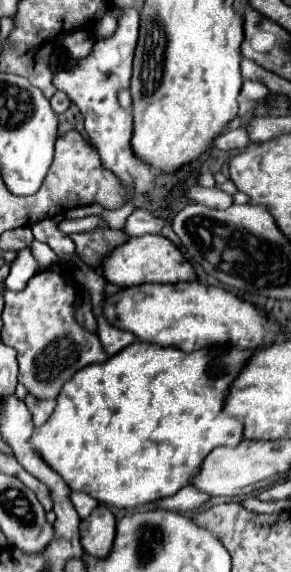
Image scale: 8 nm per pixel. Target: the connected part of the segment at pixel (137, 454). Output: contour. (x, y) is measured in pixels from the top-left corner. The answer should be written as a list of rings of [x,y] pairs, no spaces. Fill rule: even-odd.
[[[136,340],[132,346],[120,350],[118,354],[114,354],[112,358],[108,358],[104,364],[90,364],[82,370],[78,370],[60,390],[58,400],[56,400],[56,408],[52,412],[52,416],[38,428],[34,428],[32,436],[30,436],[30,446],[40,454],[40,458],[44,458],[44,462],[58,472],[64,482],[68,484],[68,488],[72,492],[86,492],[90,494],[94,500],[104,502],[108,506],[116,506],[116,508],[136,508],[142,504],[150,504],[162,498],[168,498],[172,494],[176,494],[180,488],[188,486],[192,482],[192,478],[196,476],[196,472],[202,466],[202,460],[218,446],[238,446],[242,442],[242,426],[236,418],[218,418],[224,406],[224,398],[226,392],[232,384],[232,380],[236,378],[236,374],[240,372],[240,368],[244,368],[246,360],[250,358],[250,354],[254,354],[254,350],[238,350],[232,346],[212,346],[206,350],[196,350],[192,354],[186,354],[182,350],[175,347],[161,347],[156,344],[146,344]]]

